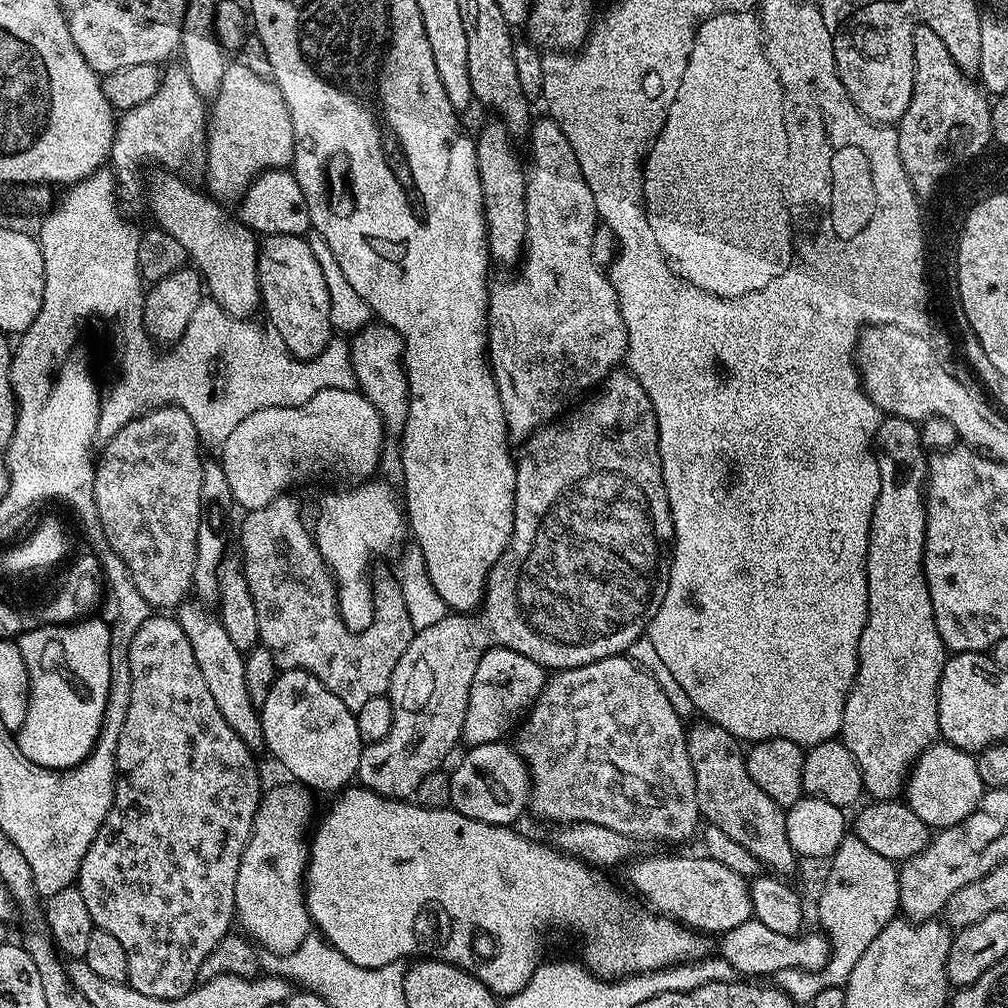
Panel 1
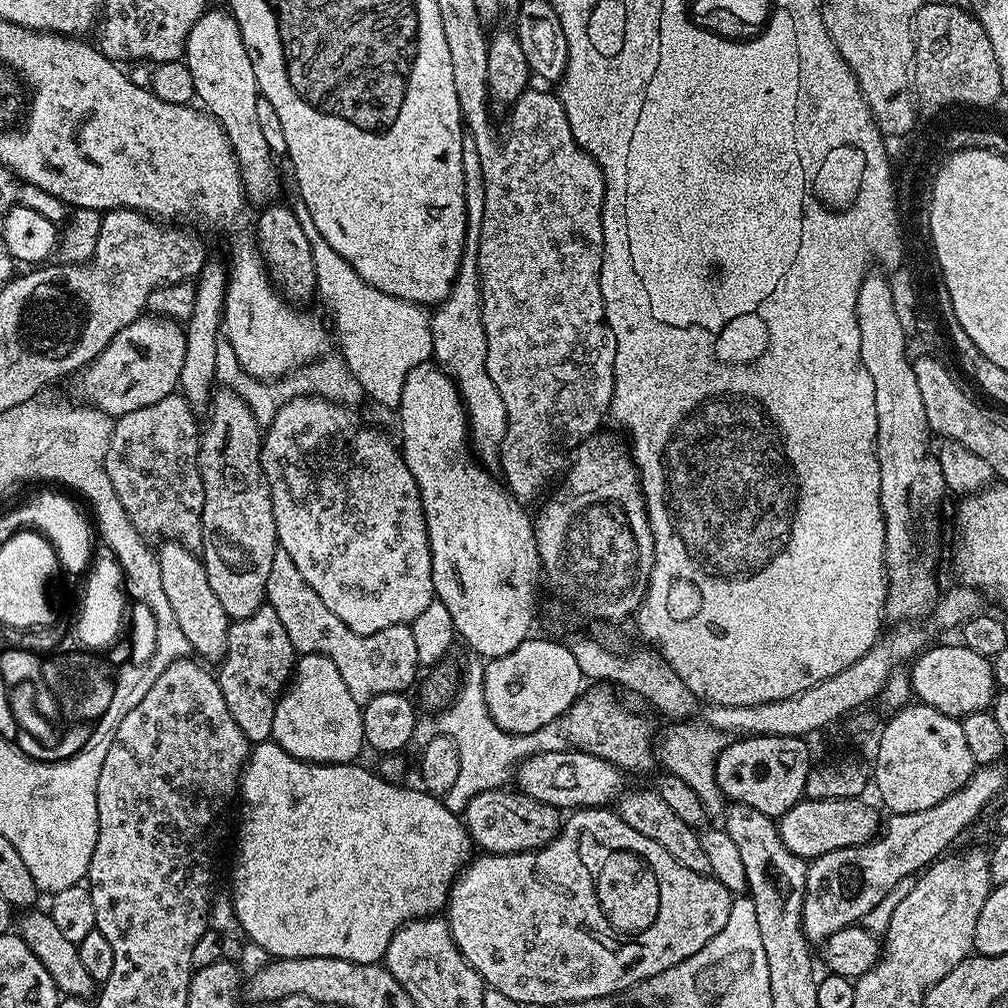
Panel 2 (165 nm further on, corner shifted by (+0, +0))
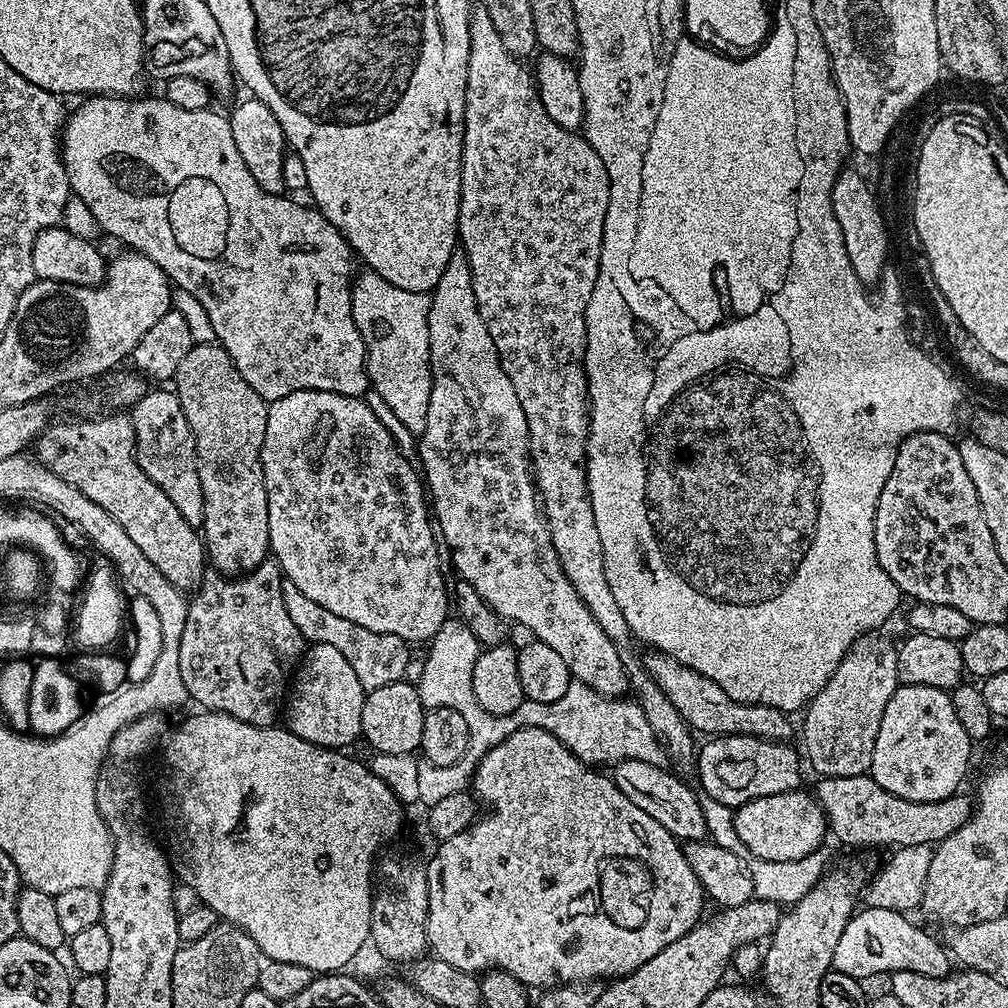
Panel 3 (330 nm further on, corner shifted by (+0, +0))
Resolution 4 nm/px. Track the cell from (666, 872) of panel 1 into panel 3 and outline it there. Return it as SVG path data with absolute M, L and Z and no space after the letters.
M519 728L514 730L502 742L498 742L476 764L472 773L470 788L488 808L488 813L481 815L462 834L454 834L454 838L437 843L436 853L432 861L427 861L428 870L428 917L426 918L426 934L431 955L442 962L450 962L463 972L483 974L489 969L500 968L508 972L518 982L529 989L547 990L559 984L578 984L581 982L600 982L603 976L617 978L648 962L664 947L682 938L692 927L699 924L705 915L706 897L704 887L698 882L694 870L690 870L690 862L686 862L681 841L666 830L666 826L658 826L646 810L634 806L622 790L613 782L611 775L602 773L595 767L583 764L577 756L562 746L554 734L541 728Z

